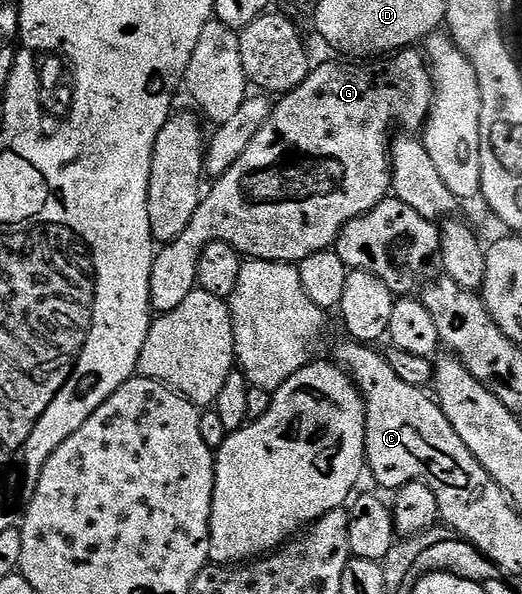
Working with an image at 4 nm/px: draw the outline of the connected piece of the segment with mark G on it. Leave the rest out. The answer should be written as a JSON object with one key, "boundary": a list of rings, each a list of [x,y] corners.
{"boundary":[[[403,49],[389,57],[378,57],[373,61],[338,62],[342,63],[322,63],[319,67],[317,64],[311,70],[310,76],[299,87],[285,92],[279,98],[282,100],[279,103],[277,100],[273,104],[264,129],[260,129],[260,133],[256,133],[256,137],[252,137],[252,145],[248,145],[248,149],[244,149],[244,157],[240,157],[240,161],[236,161],[236,165],[227,169],[219,179],[213,180],[212,186],[214,188],[211,191],[209,188],[203,194],[188,229],[184,229],[184,233],[180,233],[180,237],[176,237],[176,241],[165,244],[155,254],[152,277],[150,278],[150,305],[155,312],[161,313],[176,309],[176,305],[181,305],[184,297],[188,297],[188,293],[196,290],[198,262],[208,245],[212,245],[216,241],[224,241],[228,245],[232,245],[244,257],[250,259],[267,259],[273,263],[297,264],[304,257],[312,257],[312,253],[331,250],[337,244],[338,234],[345,223],[368,213],[381,199],[387,198],[391,194],[390,140],[392,130],[390,131],[390,122],[393,119],[399,119],[406,126],[403,128],[414,129],[410,127],[418,127],[418,129],[422,129],[426,126],[426,118],[430,115],[430,110],[434,108],[434,80],[428,66],[427,56],[418,49]]]}

